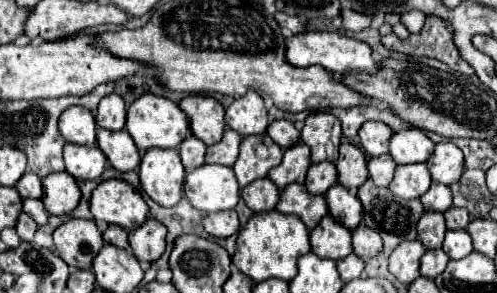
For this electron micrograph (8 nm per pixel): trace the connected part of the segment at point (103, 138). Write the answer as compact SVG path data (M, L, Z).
M97 128L97 146L103 150L103 154L107 156L107 160L111 162L111 166L113 166L115 170L119 170L119 172L131 172L131 170L135 170L135 168L139 166L139 162L141 162L141 152L139 152L139 148L135 146L135 142L133 142L133 138L129 136L127 130L117 130L117 132L113 132L113 130L105 130L105 128Z

